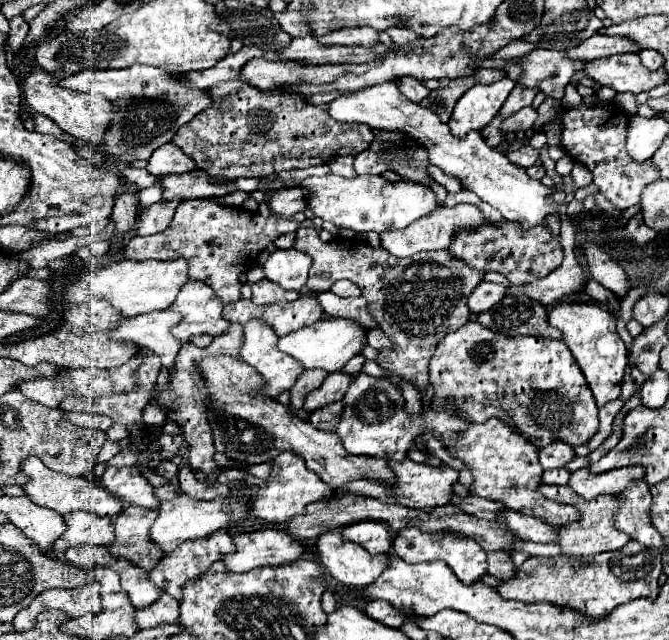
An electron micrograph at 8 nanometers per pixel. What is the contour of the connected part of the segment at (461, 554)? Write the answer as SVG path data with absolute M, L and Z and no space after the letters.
M407 525L401 529L395 539L393 539L393 551L407 563L423 563L423 561L445 561L449 569L457 575L457 579L465 585L479 581L485 575L487 567L487 557L479 543L471 537L465 537L461 533L451 533L451 531L439 531L439 533L425 533L417 529L415 525Z

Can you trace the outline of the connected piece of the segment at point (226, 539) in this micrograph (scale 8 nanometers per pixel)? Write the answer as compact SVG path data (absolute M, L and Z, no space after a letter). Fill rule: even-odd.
M215 531L215 535L209 535L205 539L193 539L193 541L185 541L181 543L181 547L177 547L175 551L163 555L157 563L157 567L153 567L149 571L149 579L153 585L161 587L161 591L169 593L175 599L181 599L181 585L189 579L197 579L199 575L203 575L209 567L209 563L215 563L217 559L221 559L225 553L233 553L233 539L229 535L229 531Z

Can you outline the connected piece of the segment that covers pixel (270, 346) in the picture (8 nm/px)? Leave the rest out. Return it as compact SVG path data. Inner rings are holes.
M249 321L243 325L243 343L241 343L241 359L247 361L255 371L259 371L259 375L263 377L263 387L259 389L261 395L265 397L277 397L281 391L287 391L297 375L303 371L301 363L285 353L281 353L277 349L277 335L273 333L273 329L261 321Z

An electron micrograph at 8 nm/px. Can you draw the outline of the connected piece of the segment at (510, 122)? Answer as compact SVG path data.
M529 105L529 107L513 113L509 119L505 119L503 131L509 133L509 131L527 131L527 129L533 129L533 123L537 121L537 115L539 115L537 109L533 105Z

